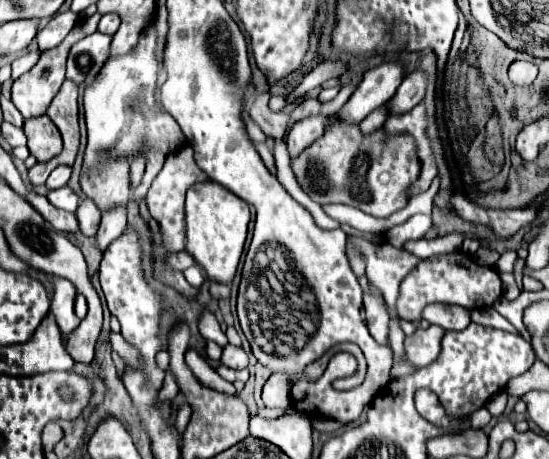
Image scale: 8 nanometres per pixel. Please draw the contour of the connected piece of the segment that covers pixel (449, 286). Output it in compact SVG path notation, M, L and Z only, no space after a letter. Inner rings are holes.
M439 253L431 255L423 261L419 261L413 271L407 273L407 277L399 285L399 297L397 297L397 313L401 319L419 323L421 313L425 305L443 301L443 303L453 303L461 305L465 309L475 309L475 307L491 307L495 299L503 293L499 275L493 267L483 267L479 265L471 255L467 253Z

